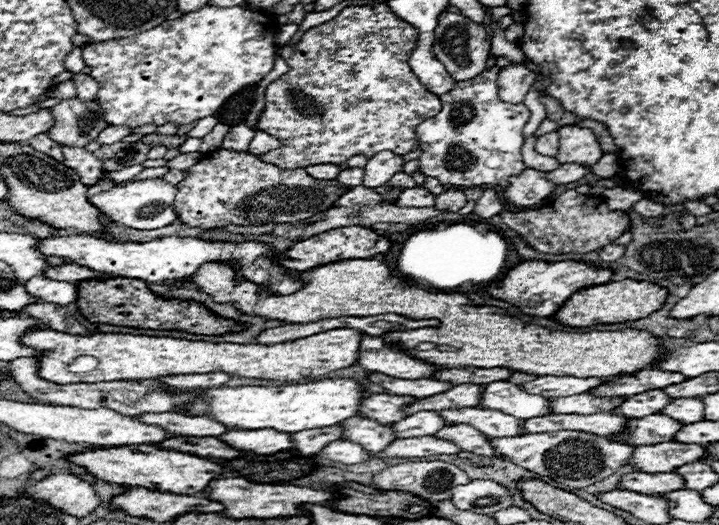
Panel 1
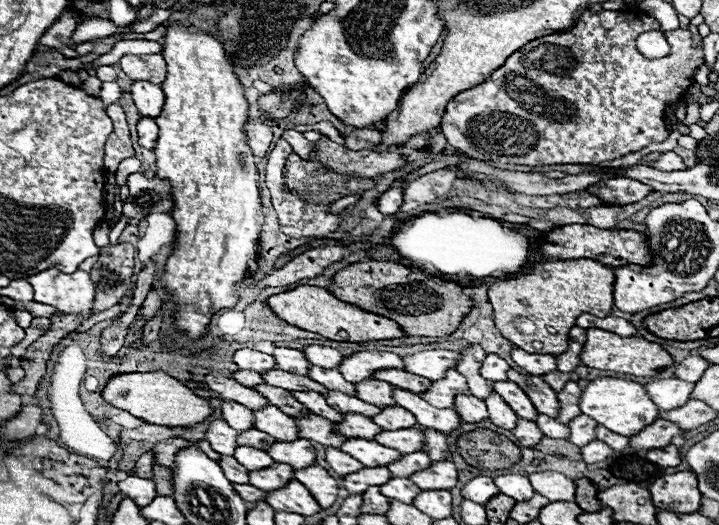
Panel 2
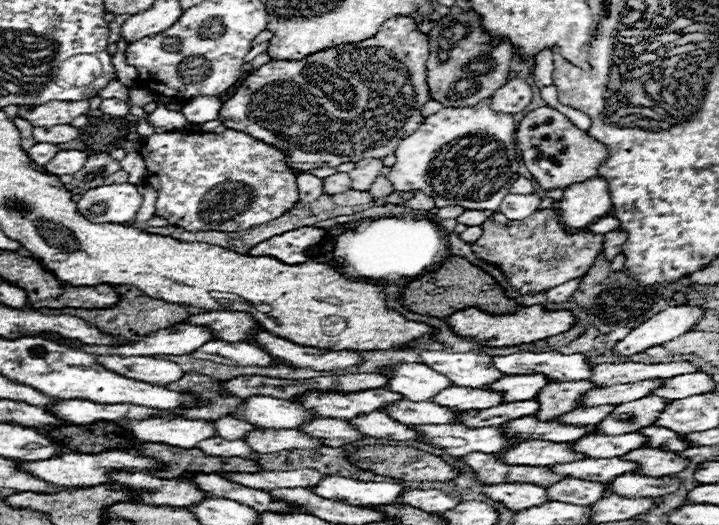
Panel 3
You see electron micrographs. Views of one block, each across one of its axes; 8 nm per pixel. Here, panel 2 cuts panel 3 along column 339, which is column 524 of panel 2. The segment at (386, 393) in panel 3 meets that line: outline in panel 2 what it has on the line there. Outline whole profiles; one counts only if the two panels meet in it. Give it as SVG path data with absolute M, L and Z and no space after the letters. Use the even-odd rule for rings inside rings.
M506 380L506 382L496 382L492 388L494 388L494 392L498 392L504 398L504 402L508 402L508 406L520 418L524 418L524 420L536 420L538 412L536 412L536 408L532 406L530 398L522 392L522 388L518 384Z

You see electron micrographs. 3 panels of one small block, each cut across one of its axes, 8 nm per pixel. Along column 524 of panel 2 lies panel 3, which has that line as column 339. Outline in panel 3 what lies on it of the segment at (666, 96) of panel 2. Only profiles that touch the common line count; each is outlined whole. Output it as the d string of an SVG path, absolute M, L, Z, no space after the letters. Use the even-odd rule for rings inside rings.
M394 16L394 18L388 18L382 24L382 28L378 30L376 36L366 38L362 42L326 48L326 50L320 50L316 54L310 54L304 60L270 60L268 64L260 66L258 70L254 70L240 84L240 88L236 90L236 94L222 104L220 122L226 128L232 128L232 130L250 134L252 138L258 138L258 140L262 140L266 144L272 144L272 146L280 148L286 154L286 164L292 170L314 170L314 168L322 168L322 166L336 168L336 166L340 166L344 162L360 162L364 158L384 158L388 154L394 154L394 150L398 148L400 140L406 138L408 134L414 134L418 130L418 126L424 122L422 108L430 100L430 88L426 84L426 60L428 60L428 56L430 56L430 50L428 50L428 34L422 34L418 30L418 24L416 24L414 18L410 18L410 16Z

